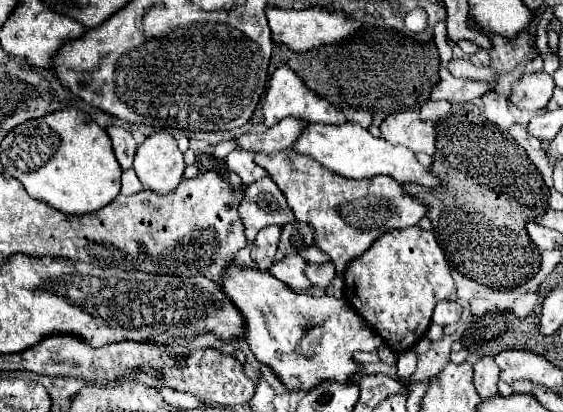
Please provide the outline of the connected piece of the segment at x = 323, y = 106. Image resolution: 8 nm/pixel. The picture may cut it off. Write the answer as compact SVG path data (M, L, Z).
M279 66L273 72L273 78L269 82L267 94L263 98L263 116L265 116L265 126L271 128L275 126L279 120L293 116L299 118L303 122L323 122L323 124L343 124L345 122L345 114L337 108L333 108L327 100L321 100L317 94L309 92L305 88L305 84L301 84L301 78L297 78L297 74L293 70L289 70L289 66Z

